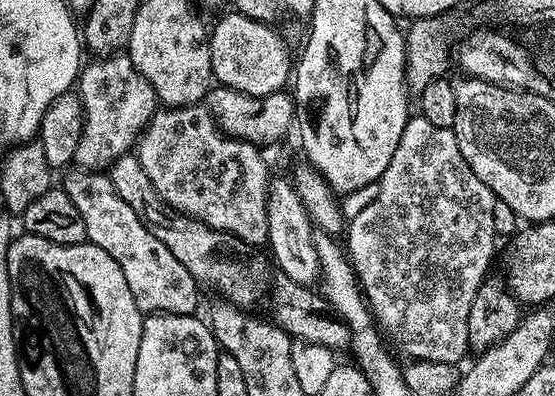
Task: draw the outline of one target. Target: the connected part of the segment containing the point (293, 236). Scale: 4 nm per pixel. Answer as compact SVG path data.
M274 177L269 184L267 196L267 247L273 253L277 266L284 277L295 280L295 284L312 287L321 277L319 255L313 235L315 227L308 216L307 208L300 202L292 181L288 177Z

